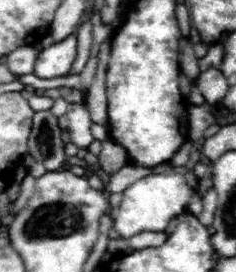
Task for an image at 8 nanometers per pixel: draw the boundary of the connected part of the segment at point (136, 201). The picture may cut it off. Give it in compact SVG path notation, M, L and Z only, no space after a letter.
M167 172L167 174L145 176L123 192L123 200L119 208L113 210L113 228L119 232L121 238L131 238L145 230L151 230L151 232L165 230L171 218L185 212L191 196L193 196L193 190L187 184L187 178L183 174Z

